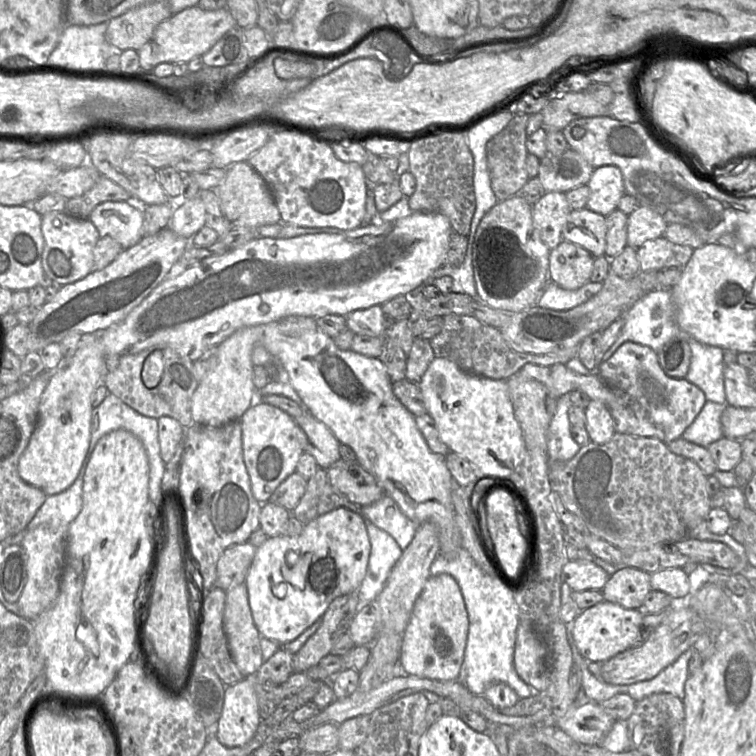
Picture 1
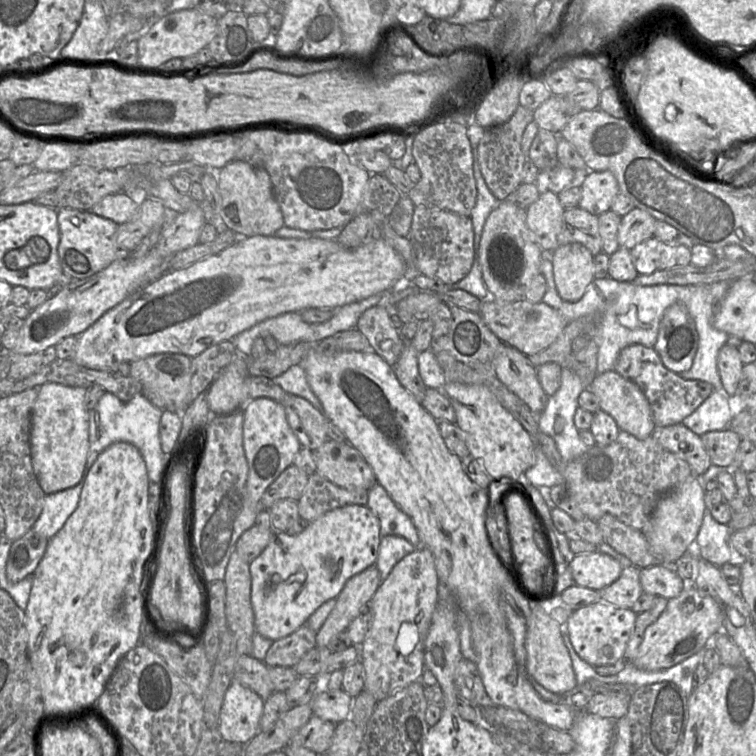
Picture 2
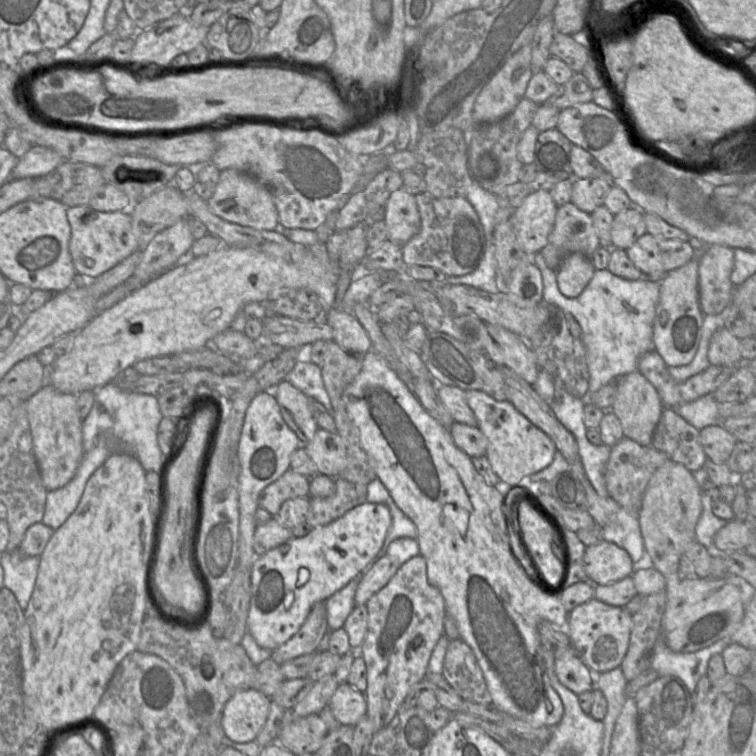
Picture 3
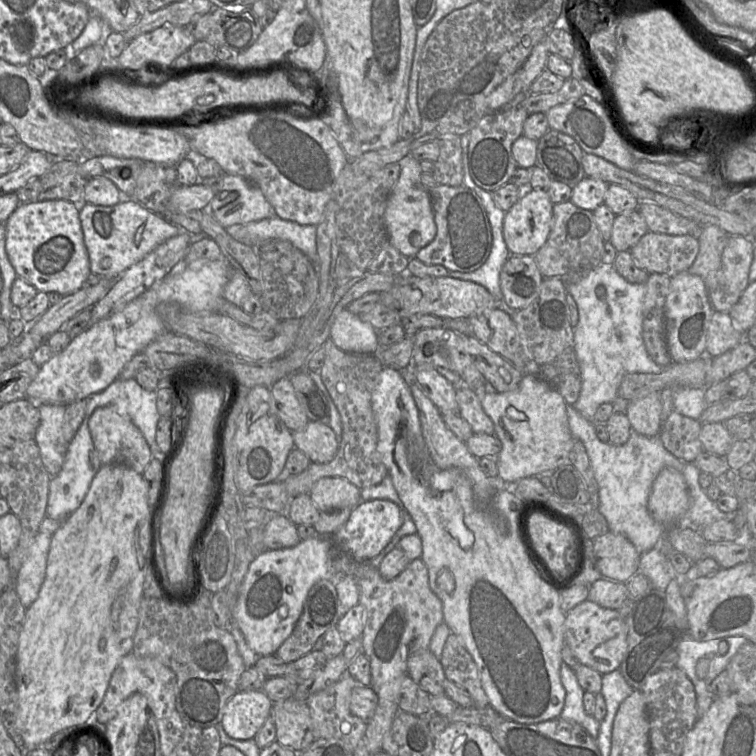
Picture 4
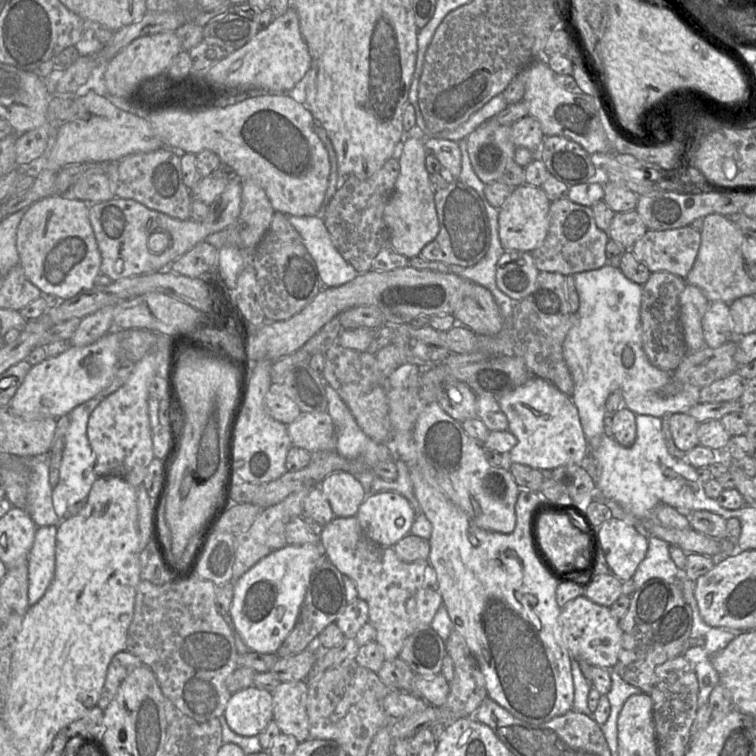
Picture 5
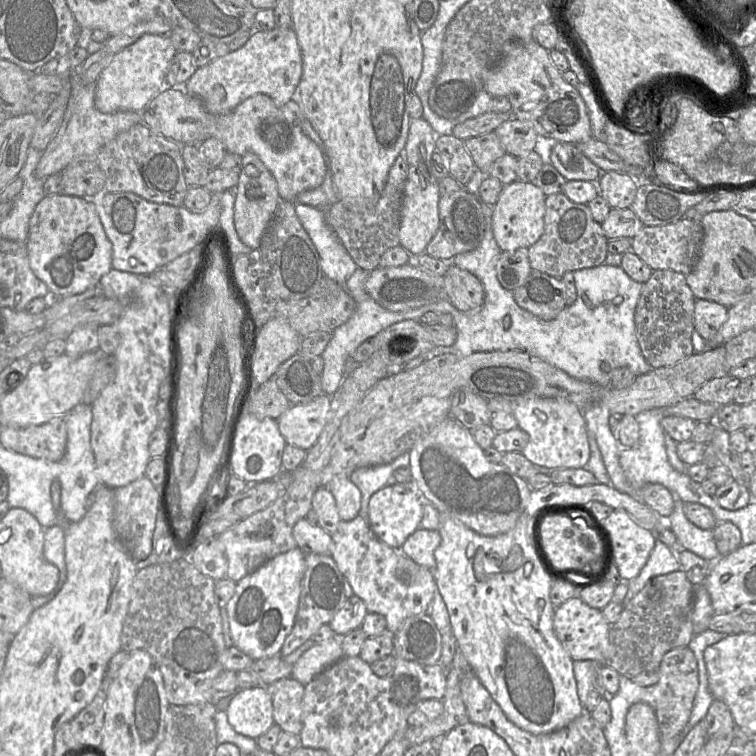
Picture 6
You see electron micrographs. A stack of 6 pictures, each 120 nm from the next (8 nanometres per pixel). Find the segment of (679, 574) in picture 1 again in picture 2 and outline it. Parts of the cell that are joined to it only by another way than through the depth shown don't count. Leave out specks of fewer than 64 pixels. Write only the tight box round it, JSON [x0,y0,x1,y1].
[640,564,688,599]

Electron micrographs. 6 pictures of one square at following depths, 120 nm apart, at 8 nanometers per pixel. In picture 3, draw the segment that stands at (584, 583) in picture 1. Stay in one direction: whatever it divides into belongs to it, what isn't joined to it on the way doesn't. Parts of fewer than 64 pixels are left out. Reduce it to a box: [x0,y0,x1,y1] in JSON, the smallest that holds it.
[583,540,633,585]

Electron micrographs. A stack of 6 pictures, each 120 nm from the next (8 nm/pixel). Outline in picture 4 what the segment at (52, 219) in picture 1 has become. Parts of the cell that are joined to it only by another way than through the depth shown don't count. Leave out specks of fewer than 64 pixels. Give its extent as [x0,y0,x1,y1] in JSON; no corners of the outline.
[74,199,183,278]

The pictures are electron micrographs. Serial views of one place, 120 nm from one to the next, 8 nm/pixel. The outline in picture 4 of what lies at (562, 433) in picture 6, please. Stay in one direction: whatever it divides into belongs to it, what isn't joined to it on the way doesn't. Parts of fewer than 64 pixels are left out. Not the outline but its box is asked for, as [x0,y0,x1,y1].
[478,374,573,483]

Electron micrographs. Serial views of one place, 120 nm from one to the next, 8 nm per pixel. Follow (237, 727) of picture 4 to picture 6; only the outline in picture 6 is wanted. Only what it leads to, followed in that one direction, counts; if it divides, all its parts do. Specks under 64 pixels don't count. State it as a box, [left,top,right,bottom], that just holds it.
[225,687,274,740]

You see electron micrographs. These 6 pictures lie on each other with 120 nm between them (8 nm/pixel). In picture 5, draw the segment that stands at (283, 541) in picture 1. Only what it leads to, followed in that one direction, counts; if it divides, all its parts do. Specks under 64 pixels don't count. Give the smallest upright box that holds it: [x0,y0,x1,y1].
[229,491,416,654]

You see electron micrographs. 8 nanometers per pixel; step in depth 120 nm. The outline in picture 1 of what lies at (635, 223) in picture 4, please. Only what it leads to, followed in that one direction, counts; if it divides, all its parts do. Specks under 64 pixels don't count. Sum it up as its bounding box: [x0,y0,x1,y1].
[627,206,667,249]

